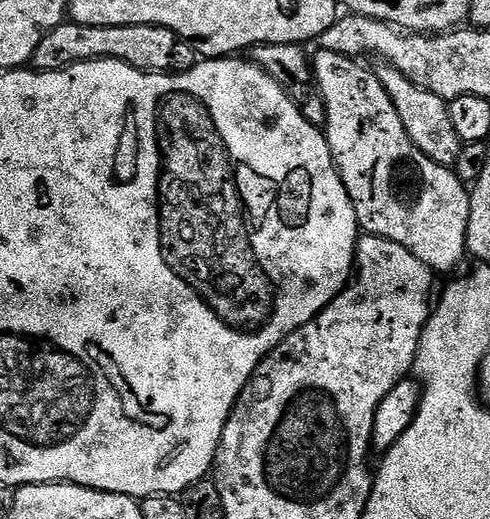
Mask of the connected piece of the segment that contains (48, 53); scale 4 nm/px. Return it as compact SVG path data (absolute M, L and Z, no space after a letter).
M64 21L57 25L37 45L30 66L37 71L64 71L75 63L87 63L91 59L119 59L133 65L139 71L156 73L178 73L193 69L197 62L197 51L188 40L173 29L157 25L117 25L98 27Z

